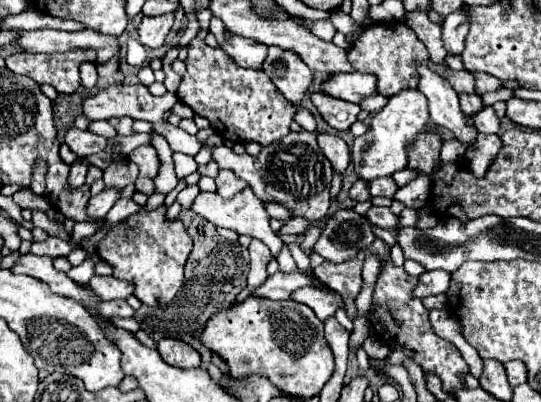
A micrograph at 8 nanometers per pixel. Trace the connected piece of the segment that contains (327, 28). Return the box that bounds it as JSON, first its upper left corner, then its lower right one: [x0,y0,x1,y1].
[293,17,335,41]

